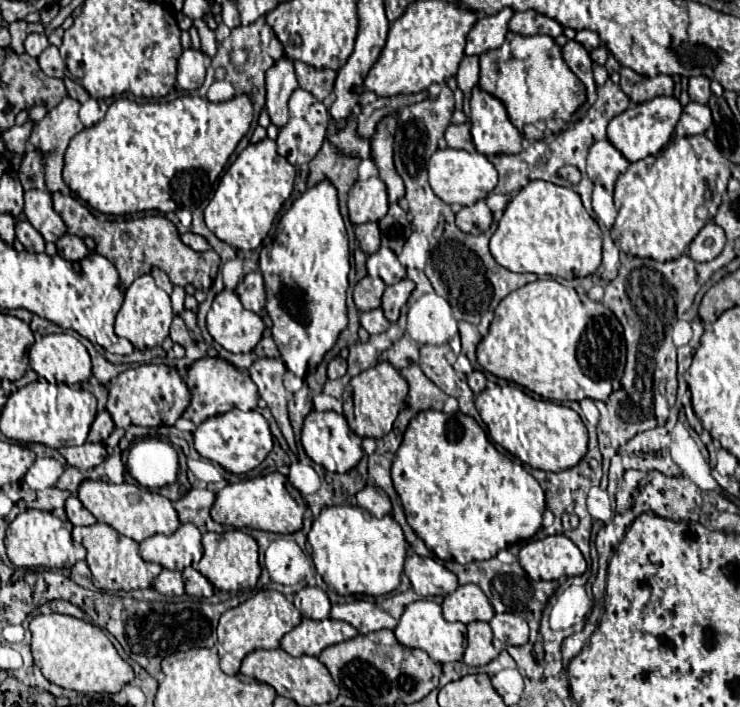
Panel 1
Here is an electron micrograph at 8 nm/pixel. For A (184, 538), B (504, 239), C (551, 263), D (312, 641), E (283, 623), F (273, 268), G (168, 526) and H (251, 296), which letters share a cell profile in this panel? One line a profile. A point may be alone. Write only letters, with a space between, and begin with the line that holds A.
A
B C
D
E
F
G
H

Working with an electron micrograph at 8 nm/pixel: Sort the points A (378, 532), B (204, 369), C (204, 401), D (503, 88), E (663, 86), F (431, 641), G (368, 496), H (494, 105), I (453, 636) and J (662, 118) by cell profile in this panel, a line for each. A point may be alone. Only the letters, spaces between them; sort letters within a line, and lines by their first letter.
A
B C
D
E
F I
G
H
J

